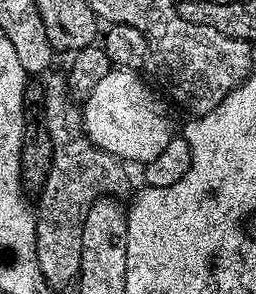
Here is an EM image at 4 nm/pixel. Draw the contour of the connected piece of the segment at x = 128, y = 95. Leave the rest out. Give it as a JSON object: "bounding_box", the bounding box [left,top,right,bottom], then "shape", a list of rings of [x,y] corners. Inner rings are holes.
{"bounding_box":[81,68,176,163],"shape":[[[111,68],[108,76],[101,78],[81,103],[82,129],[92,144],[123,163],[151,162],[176,137],[176,130],[162,107],[163,99],[159,98],[142,83],[138,72],[130,68]]]}

